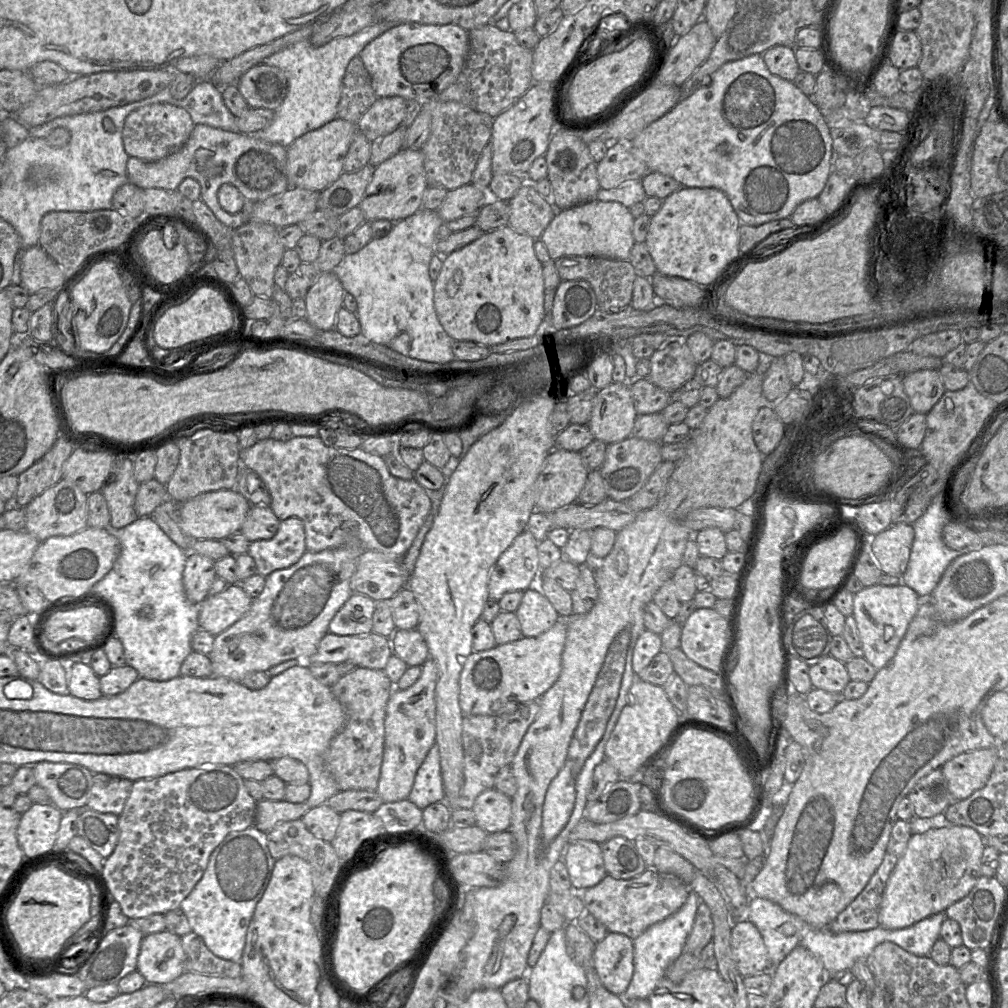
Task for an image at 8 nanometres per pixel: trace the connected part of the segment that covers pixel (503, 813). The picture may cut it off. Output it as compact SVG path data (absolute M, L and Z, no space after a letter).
M496 788L482 792L475 799L472 810L476 817L476 825L488 834L508 831L511 825L511 797Z

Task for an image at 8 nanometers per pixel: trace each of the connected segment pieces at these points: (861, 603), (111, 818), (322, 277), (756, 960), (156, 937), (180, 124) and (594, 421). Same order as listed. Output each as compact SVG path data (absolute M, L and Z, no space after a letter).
M903 583L895 586L875 584L854 594L852 616L856 620L863 657L876 670L882 669L895 655L919 604L920 596Z
M86 809L78 817L77 834L103 858L108 858L119 839L118 818L119 815Z
M333 271L320 273L304 298L306 319L318 330L334 329L344 294L342 283Z
M734 921L730 945L737 969L743 978L773 969L763 938L751 921Z
M168 930L144 935L136 970L147 984L164 985L183 974L184 950L181 937Z
M151 104L131 112L124 122L122 138L129 157L155 162L179 150L190 137L194 122L184 108L169 104Z
M613 381L596 392L587 425L594 439L612 444L632 435L637 416L629 382Z

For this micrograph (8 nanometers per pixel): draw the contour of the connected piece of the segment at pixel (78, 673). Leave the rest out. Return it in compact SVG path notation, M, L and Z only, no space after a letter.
M74 663L68 668L69 694L84 700L97 700L102 696L99 676L90 665Z

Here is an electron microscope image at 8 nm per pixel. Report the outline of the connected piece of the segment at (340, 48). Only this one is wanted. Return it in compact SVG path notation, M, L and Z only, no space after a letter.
M376 22L353 35L334 38L319 47L313 46L309 39L304 40L267 58L266 64L285 73L288 91L281 105L274 111L272 122L266 128L249 135L287 148L298 137L337 118L342 80L348 64L359 56L367 44L394 25L396 24Z

